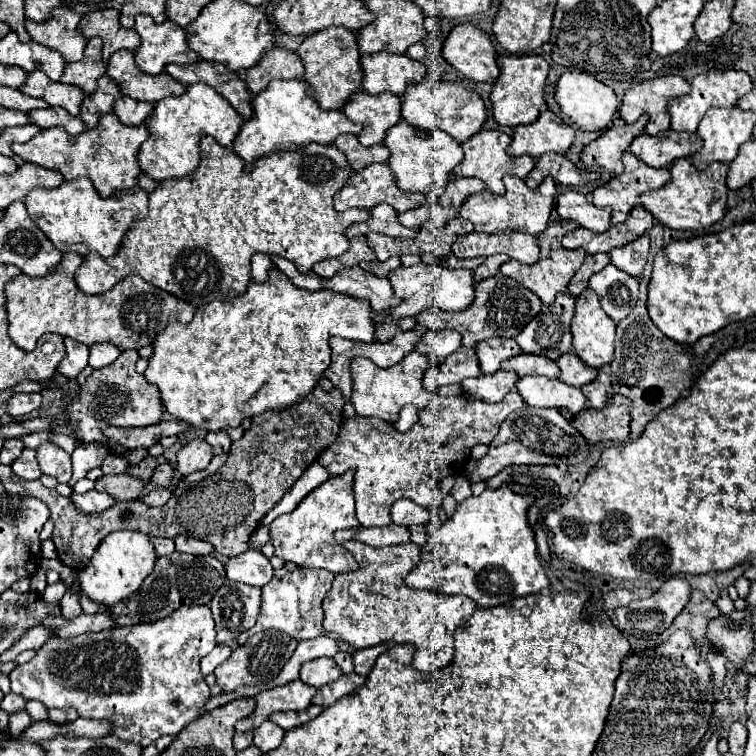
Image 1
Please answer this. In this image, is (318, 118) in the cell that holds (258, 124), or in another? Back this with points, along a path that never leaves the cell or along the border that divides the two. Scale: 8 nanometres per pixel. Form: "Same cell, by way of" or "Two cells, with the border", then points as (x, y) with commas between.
Same cell, by way of (299, 134)

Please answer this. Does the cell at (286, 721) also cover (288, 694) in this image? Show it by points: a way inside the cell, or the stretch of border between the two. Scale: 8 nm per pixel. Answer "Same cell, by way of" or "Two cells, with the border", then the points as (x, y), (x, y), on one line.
Two cells, with the border (269, 720), (269, 717), (271, 717), (273, 713), (304, 711), (305, 709), (307, 709)

